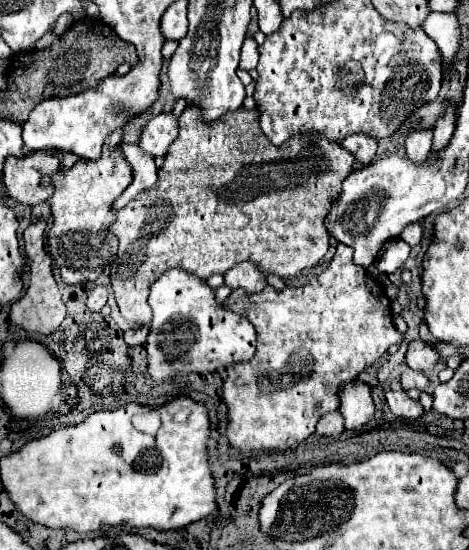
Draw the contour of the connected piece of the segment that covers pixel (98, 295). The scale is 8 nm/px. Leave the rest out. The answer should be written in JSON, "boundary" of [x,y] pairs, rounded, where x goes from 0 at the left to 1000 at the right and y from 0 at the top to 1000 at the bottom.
{"boundary":[[[207,518],[207,522],[194,529],[194,536],[186,540],[186,558],[190,558],[194,565],[215,565],[220,555],[228,551],[228,544],[232,544],[232,529],[228,529],[228,522]]]}

